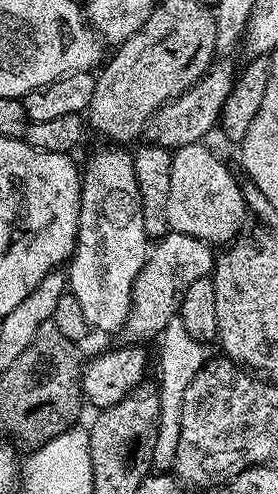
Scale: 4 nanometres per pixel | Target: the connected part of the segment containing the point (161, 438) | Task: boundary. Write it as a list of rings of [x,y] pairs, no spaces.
[[[179,316],[169,319],[159,337],[159,387],[157,397],[159,407],[158,425],[155,428],[155,441],[151,450],[152,468],[159,473],[170,472],[175,465],[178,438],[181,435],[181,423],[177,414],[179,403],[184,397],[189,381],[193,379],[207,360],[206,346],[189,336]]]

